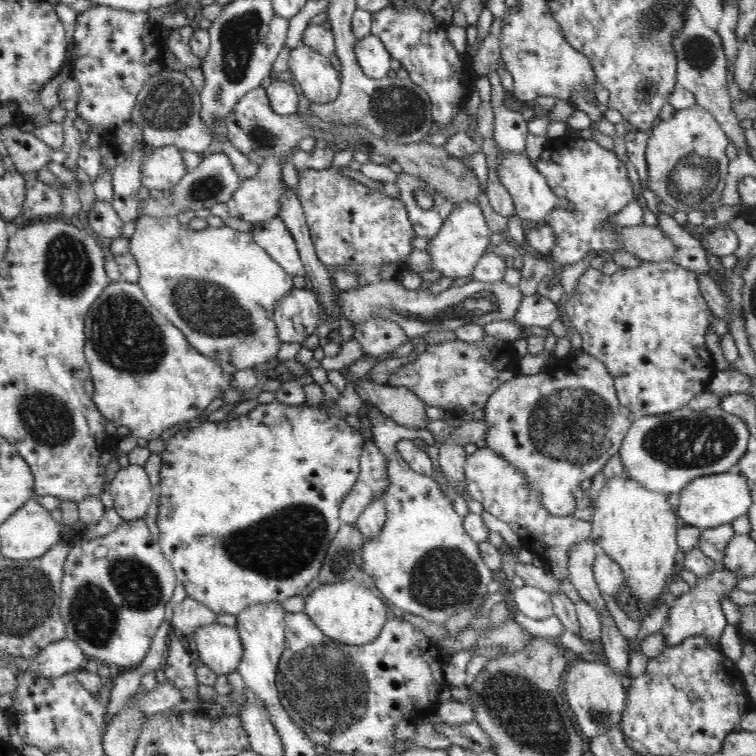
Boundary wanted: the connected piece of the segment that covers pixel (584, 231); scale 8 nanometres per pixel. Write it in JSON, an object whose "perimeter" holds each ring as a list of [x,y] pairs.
{"perimeter":[[[569,136],[551,139],[544,146],[544,150],[535,164],[537,169],[547,178],[552,192],[558,197],[565,197],[575,204],[574,211],[567,211],[554,207],[549,212],[548,221],[555,230],[555,242],[548,252],[547,259],[562,268],[584,260],[587,256],[601,257],[602,252],[617,253],[625,248],[624,228],[617,222],[617,214],[630,202],[635,200],[626,164],[616,156],[614,151],[607,152],[596,141],[589,141],[581,137]]]}

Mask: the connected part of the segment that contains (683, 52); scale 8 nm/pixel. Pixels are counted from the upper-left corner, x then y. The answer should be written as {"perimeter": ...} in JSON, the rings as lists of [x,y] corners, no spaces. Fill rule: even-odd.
{"perimeter":[[[690,5],[686,12],[686,28],[683,34],[675,36],[676,55],[678,55],[678,85],[695,94],[698,104],[705,106],[721,122],[721,127],[739,151],[753,158],[753,148],[748,146],[744,129],[740,126],[741,118],[733,107],[733,100],[728,95],[727,61],[723,52],[722,43],[717,32],[704,25],[700,12],[694,5]]]}

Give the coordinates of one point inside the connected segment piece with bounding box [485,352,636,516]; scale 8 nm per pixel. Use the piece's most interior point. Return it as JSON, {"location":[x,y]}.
{"location":[561,426]}

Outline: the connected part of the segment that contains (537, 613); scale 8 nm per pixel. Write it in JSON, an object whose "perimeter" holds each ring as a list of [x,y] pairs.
{"perimeter":[[[524,585],[513,590],[517,613],[534,620],[544,620],[553,616],[552,598],[540,588]]]}

